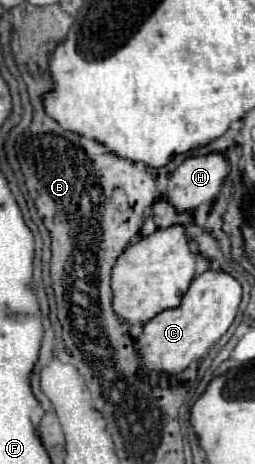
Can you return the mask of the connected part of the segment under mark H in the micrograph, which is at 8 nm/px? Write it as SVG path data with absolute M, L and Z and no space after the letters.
M221 153L187 157L169 177L165 199L177 213L195 211L201 203L213 201L229 171Z

